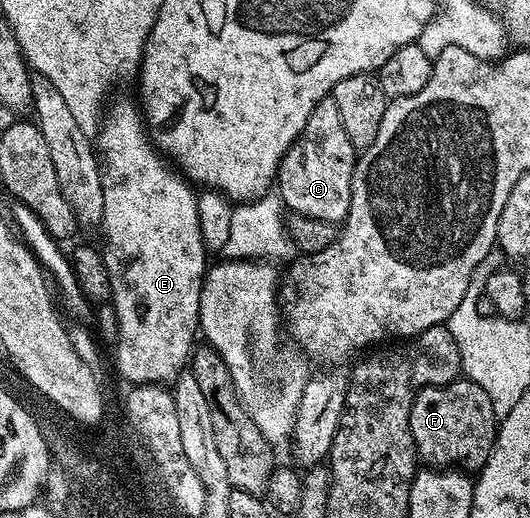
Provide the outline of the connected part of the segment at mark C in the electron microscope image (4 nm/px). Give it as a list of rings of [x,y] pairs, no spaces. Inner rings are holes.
[[[332,95],[320,97],[311,110],[311,118],[307,118],[307,126],[303,126],[300,136],[294,139],[277,168],[275,188],[281,203],[298,216],[340,225],[351,206],[353,165],[357,158],[358,153],[351,146],[351,138],[347,138],[347,130],[343,130],[343,121]]]

